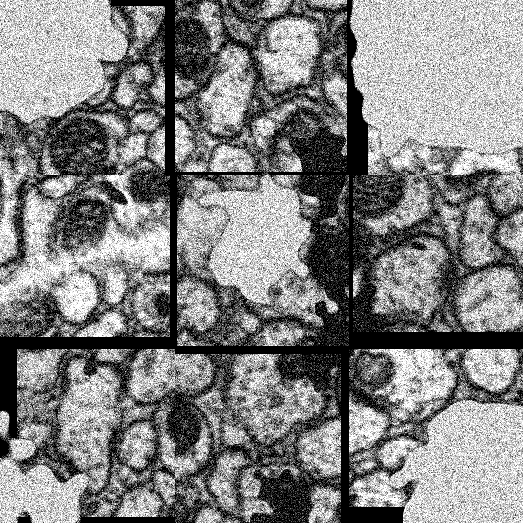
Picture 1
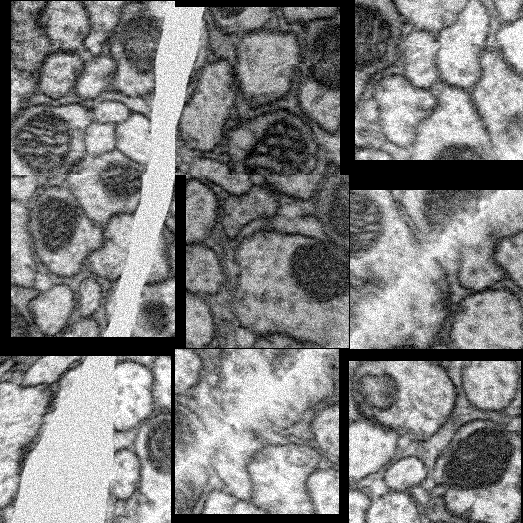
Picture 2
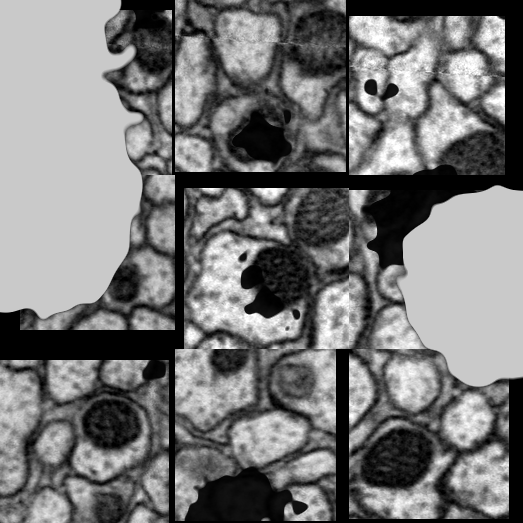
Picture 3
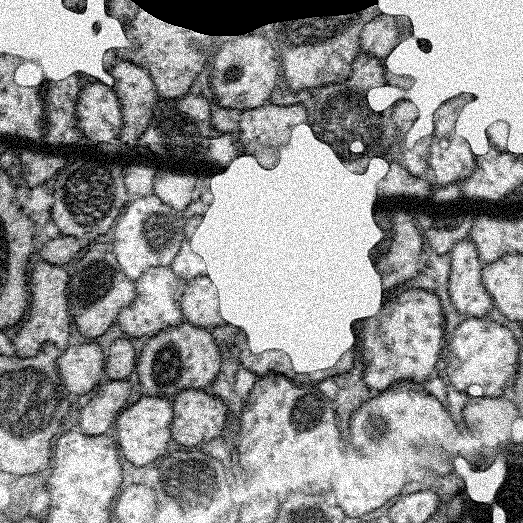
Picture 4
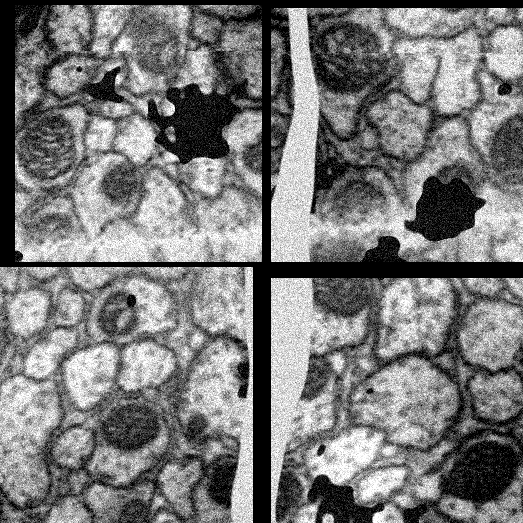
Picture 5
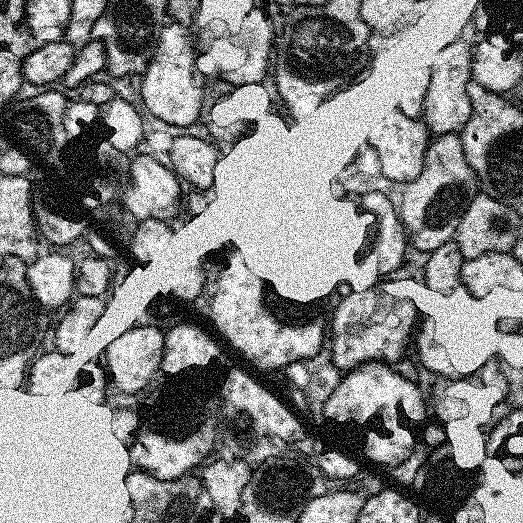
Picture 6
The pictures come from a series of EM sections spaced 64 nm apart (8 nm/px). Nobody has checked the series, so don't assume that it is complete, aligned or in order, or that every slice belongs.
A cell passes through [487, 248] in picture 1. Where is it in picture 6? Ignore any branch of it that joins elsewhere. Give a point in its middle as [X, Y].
[443, 269]

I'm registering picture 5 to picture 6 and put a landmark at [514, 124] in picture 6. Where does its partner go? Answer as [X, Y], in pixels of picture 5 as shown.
[520, 110]

